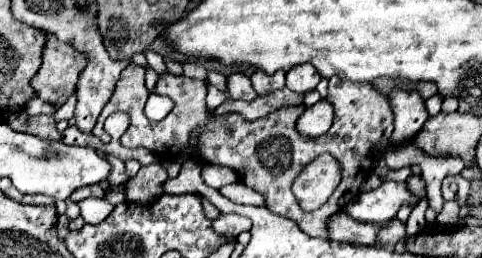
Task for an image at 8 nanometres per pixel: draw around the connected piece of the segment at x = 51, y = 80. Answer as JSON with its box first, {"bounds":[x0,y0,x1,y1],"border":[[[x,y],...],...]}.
{"bounds":[31,34,85,106],"border":[[[49,34],[43,48],[43,64],[33,76],[31,86],[35,86],[39,98],[61,106],[75,92],[85,66],[85,54],[75,50],[71,42],[61,42]]]}

